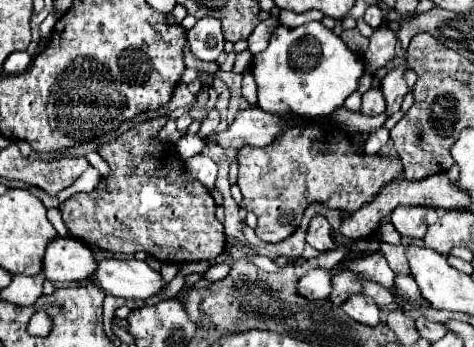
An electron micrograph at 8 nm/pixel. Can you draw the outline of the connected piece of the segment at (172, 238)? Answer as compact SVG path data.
M168 114L134 124L126 134L98 148L98 154L108 162L112 170L110 176L100 178L98 186L92 192L74 194L58 206L62 212L62 220L74 238L82 240L88 246L96 246L108 252L128 252L128 250L136 252L138 248L142 248L138 240L144 240L144 244L154 242L154 246L146 248L144 252L158 256L162 262L176 262L176 264L214 260L218 254L224 252L226 236L224 236L222 222L216 218L214 198L200 182L186 176L184 160L180 158L176 146L172 142L158 140L158 132L164 128L166 122L168 122Z

